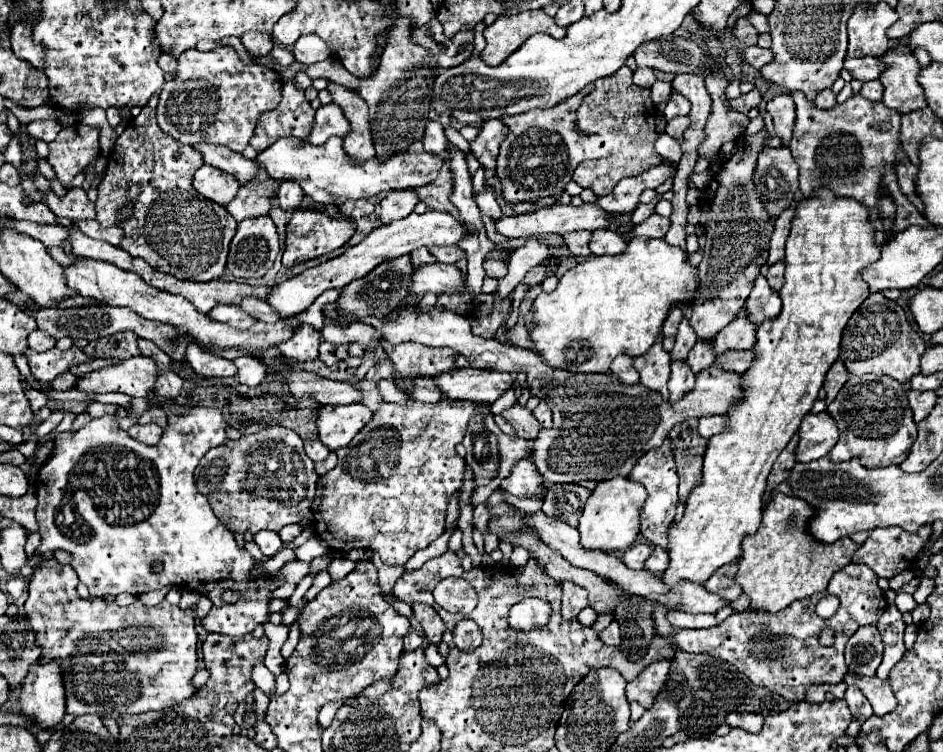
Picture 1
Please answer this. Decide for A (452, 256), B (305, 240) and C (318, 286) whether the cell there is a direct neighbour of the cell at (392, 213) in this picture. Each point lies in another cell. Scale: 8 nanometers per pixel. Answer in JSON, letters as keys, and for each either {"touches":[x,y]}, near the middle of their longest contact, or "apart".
{"A":"apart","B":"apart","C":{"touches":[398,219]}}

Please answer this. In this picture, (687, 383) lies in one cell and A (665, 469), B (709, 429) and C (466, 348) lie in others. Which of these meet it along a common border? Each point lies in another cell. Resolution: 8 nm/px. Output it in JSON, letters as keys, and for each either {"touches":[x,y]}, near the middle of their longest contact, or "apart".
{"A":"apart","B":"apart","C":{"touches":[685,393]}}

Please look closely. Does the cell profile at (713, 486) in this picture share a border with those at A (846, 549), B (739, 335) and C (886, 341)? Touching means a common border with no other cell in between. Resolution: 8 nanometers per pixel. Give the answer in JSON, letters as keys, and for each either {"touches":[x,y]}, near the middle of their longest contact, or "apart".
{"A":{"touches":[750,533]},"B":{"touches":[755,338]},"C":{"touches":[847,321]}}

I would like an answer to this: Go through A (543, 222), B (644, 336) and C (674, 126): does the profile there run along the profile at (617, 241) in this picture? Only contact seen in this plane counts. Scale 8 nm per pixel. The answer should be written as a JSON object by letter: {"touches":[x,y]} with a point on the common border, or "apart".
{"A":{"touches":[600,228]},"B":{"touches":[610,254]},"C":"apart"}

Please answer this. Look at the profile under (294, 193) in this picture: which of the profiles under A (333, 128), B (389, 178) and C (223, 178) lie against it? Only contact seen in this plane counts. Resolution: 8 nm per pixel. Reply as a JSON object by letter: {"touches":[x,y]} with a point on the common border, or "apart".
{"A":"apart","B":{"touches":[298,185]},"C":"apart"}

